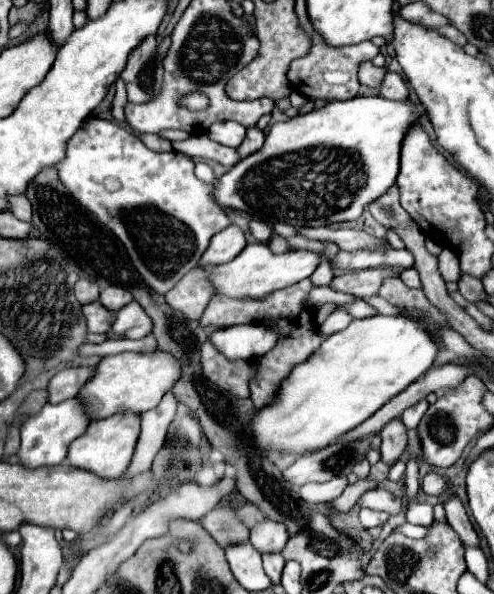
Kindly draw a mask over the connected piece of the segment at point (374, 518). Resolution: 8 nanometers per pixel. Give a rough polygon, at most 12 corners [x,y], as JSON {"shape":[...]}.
{"shape":[[361,508],[359,520],[365,528],[381,526],[387,512]]}

